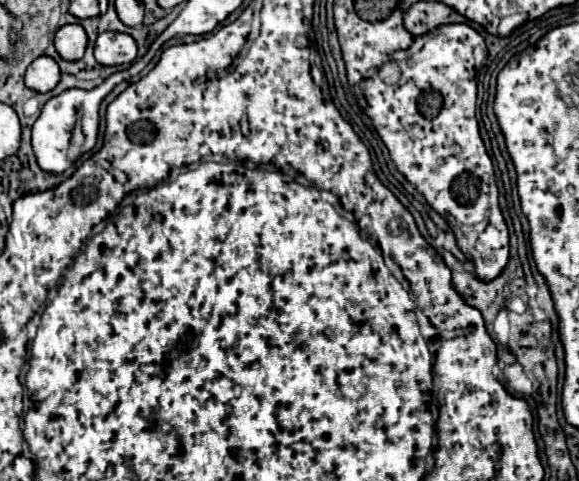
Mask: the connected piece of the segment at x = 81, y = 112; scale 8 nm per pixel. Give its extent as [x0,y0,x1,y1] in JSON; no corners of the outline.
[32,54,152,174]

